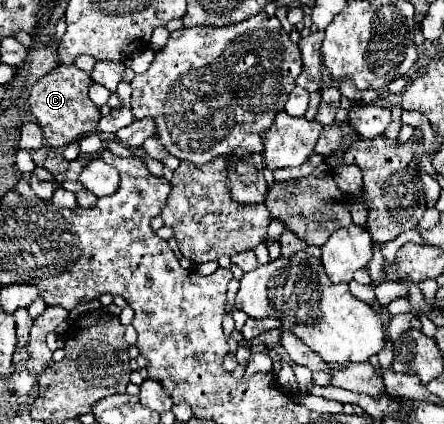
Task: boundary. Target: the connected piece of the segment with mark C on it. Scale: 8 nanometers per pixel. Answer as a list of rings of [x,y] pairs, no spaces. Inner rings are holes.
[[[59,65],[57,69],[53,69],[49,75],[45,75],[43,79],[39,79],[33,85],[29,103],[31,103],[31,111],[37,119],[37,123],[43,129],[43,137],[45,137],[47,145],[61,147],[61,145],[81,139],[79,135],[83,135],[83,133],[95,131],[101,113],[99,113],[99,107],[93,105],[87,95],[87,87],[91,83],[93,81],[91,81],[89,73],[77,69],[75,65],[69,65],[69,67]]]

